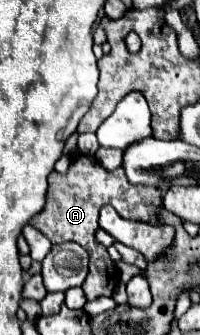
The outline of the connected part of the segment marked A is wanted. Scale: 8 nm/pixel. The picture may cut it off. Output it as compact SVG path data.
M79 155L77 159L71 159L69 171L65 175L53 171L49 175L49 189L47 189L47 203L41 213L29 219L29 225L39 229L45 237L51 239L51 243L63 243L63 241L75 241L83 245L89 255L89 275L83 283L83 291L87 299L97 297L111 297L115 283L111 281L111 259L107 259L105 249L97 243L95 231L99 229L99 211L103 205L113 205L115 211L121 217L127 219L143 219L143 223L159 225L159 209L163 207L163 195L157 187L147 185L131 185L127 181L127 175L123 167L115 171L107 171L101 167L101 163L95 157Z

